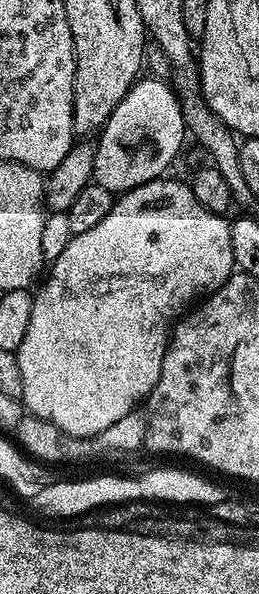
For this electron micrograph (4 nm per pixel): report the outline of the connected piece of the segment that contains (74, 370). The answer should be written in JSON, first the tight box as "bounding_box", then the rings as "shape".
{"bounding_box":[16,178,234,436],"shape":[[[157,178],[146,182],[142,186],[132,188],[123,193],[113,203],[110,214],[94,226],[94,230],[86,230],[86,234],[73,236],[70,246],[58,254],[58,258],[51,261],[48,281],[39,285],[40,293],[34,296],[34,314],[30,314],[30,327],[26,329],[26,338],[22,338],[22,346],[16,353],[18,366],[22,370],[22,403],[31,415],[42,418],[46,422],[54,422],[58,430],[66,430],[71,436],[97,436],[106,430],[106,426],[114,426],[126,414],[130,414],[137,404],[154,390],[158,378],[162,374],[162,362],[168,349],[174,325],[199,301],[218,291],[234,271],[234,254],[230,246],[231,223],[221,213],[206,210],[198,198],[194,198],[191,187],[180,180]]]}

